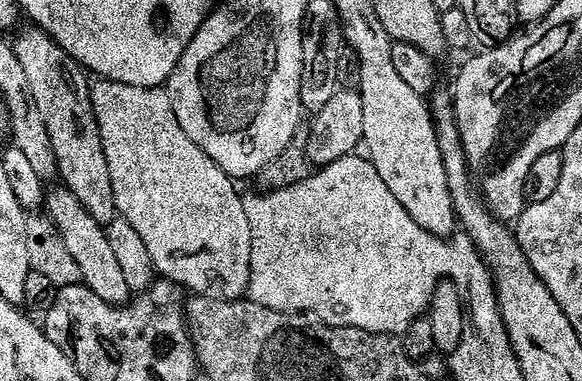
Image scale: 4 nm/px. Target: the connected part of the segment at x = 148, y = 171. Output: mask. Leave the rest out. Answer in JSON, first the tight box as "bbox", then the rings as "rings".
{"bbox":[92,80,252,303],"rings":[[[101,80],[100,86],[95,86],[92,89],[92,106],[94,107],[94,115],[96,122],[100,125],[100,134],[102,135],[102,147],[106,151],[106,163],[110,167],[110,183],[114,187],[114,203],[116,204],[116,212],[123,220],[130,223],[130,227],[134,227],[134,231],[138,231],[138,235],[142,235],[142,243],[146,243],[146,251],[150,251],[150,259],[156,265],[157,274],[161,278],[167,279],[173,285],[179,285],[181,289],[187,291],[189,294],[197,293],[200,297],[209,297],[207,300],[212,303],[236,303],[241,300],[240,297],[249,292],[252,283],[252,228],[250,227],[250,219],[248,218],[248,207],[245,198],[240,198],[240,193],[236,190],[237,182],[233,178],[228,177],[223,171],[222,167],[218,167],[218,163],[214,163],[214,159],[210,159],[210,155],[206,155],[206,151],[202,151],[202,147],[198,147],[194,143],[194,139],[190,139],[190,135],[186,135],[186,131],[182,131],[182,123],[178,123],[178,115],[172,106],[171,96],[163,88],[159,89],[135,89],[129,85],[118,85],[115,81]]]}

